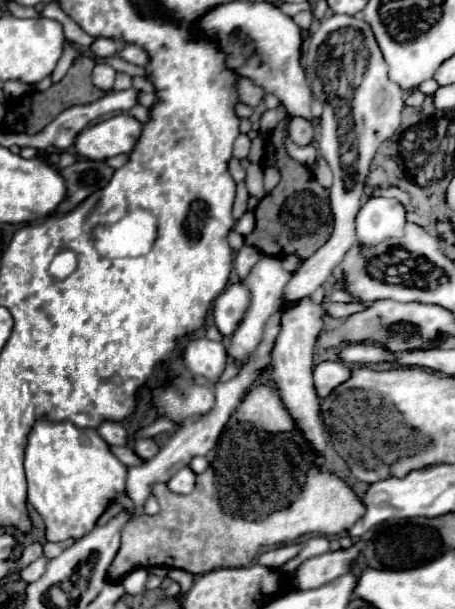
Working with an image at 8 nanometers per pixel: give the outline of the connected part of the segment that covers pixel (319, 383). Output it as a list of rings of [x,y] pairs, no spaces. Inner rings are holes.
[[[324,360],[314,366],[314,386],[320,398],[326,398],[338,384],[350,378],[350,368],[336,362],[336,360]]]

